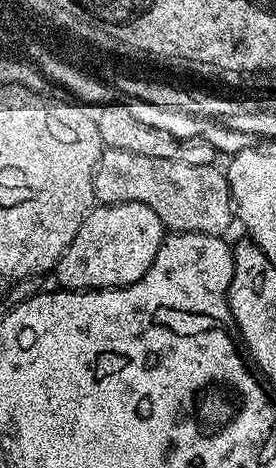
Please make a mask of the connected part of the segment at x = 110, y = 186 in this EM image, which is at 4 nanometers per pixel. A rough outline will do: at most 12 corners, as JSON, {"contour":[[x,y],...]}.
{"contour":[[105,149],[100,203],[137,201],[172,233],[223,238],[228,174]]}

